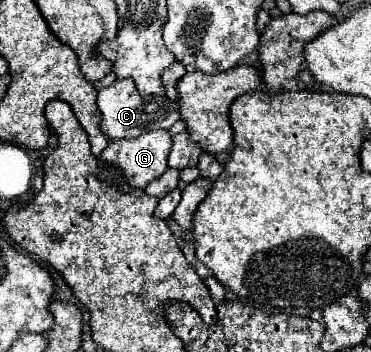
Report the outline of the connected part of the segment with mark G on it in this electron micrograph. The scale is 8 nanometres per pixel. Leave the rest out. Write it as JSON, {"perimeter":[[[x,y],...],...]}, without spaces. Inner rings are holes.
{"perimeter":[[[153,130],[153,132],[141,134],[139,138],[133,138],[133,140],[113,140],[113,142],[109,142],[109,146],[99,156],[99,162],[101,162],[101,168],[109,168],[109,166],[119,168],[123,172],[125,182],[131,188],[145,188],[151,180],[159,178],[167,170],[167,156],[169,156],[171,146],[173,146],[173,140],[171,140],[169,132]]]}

